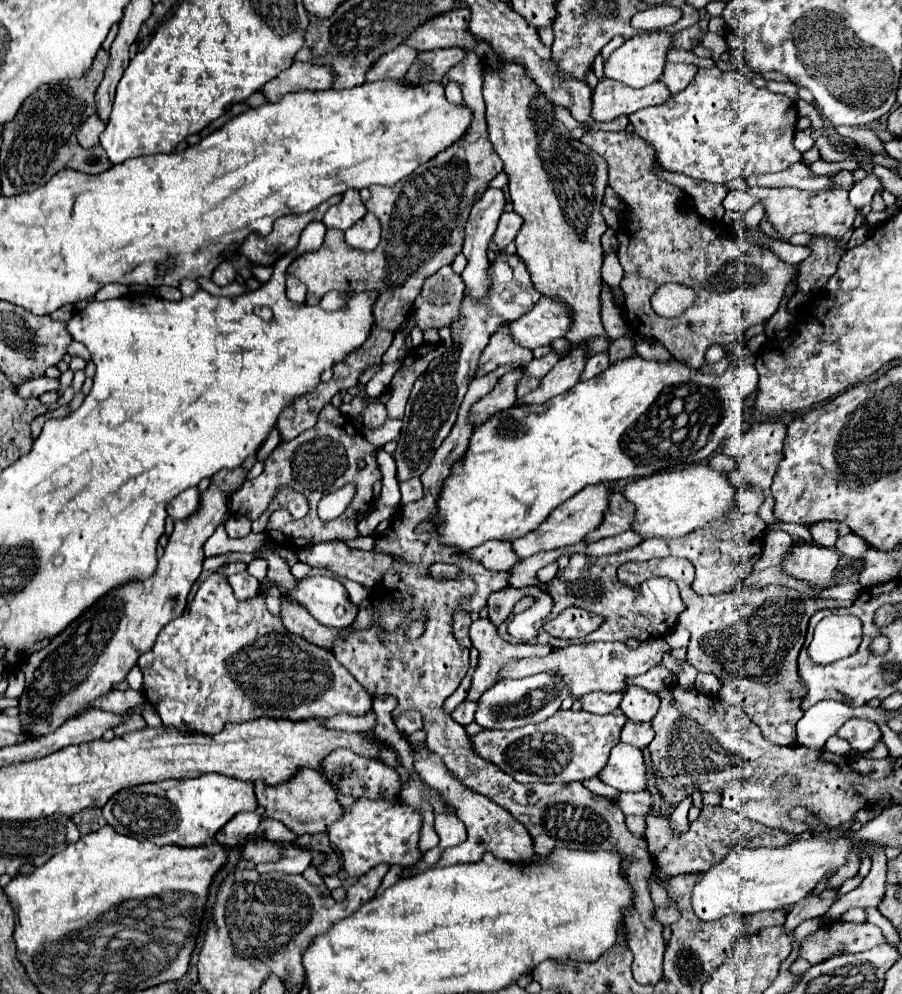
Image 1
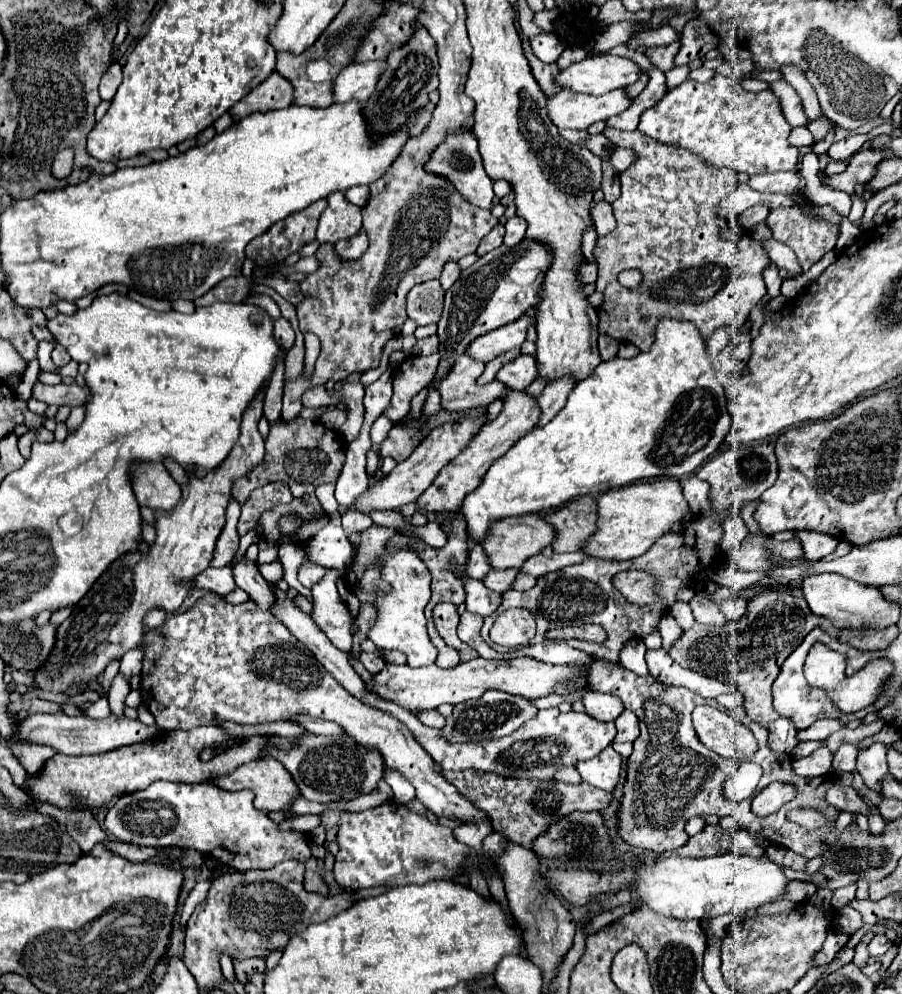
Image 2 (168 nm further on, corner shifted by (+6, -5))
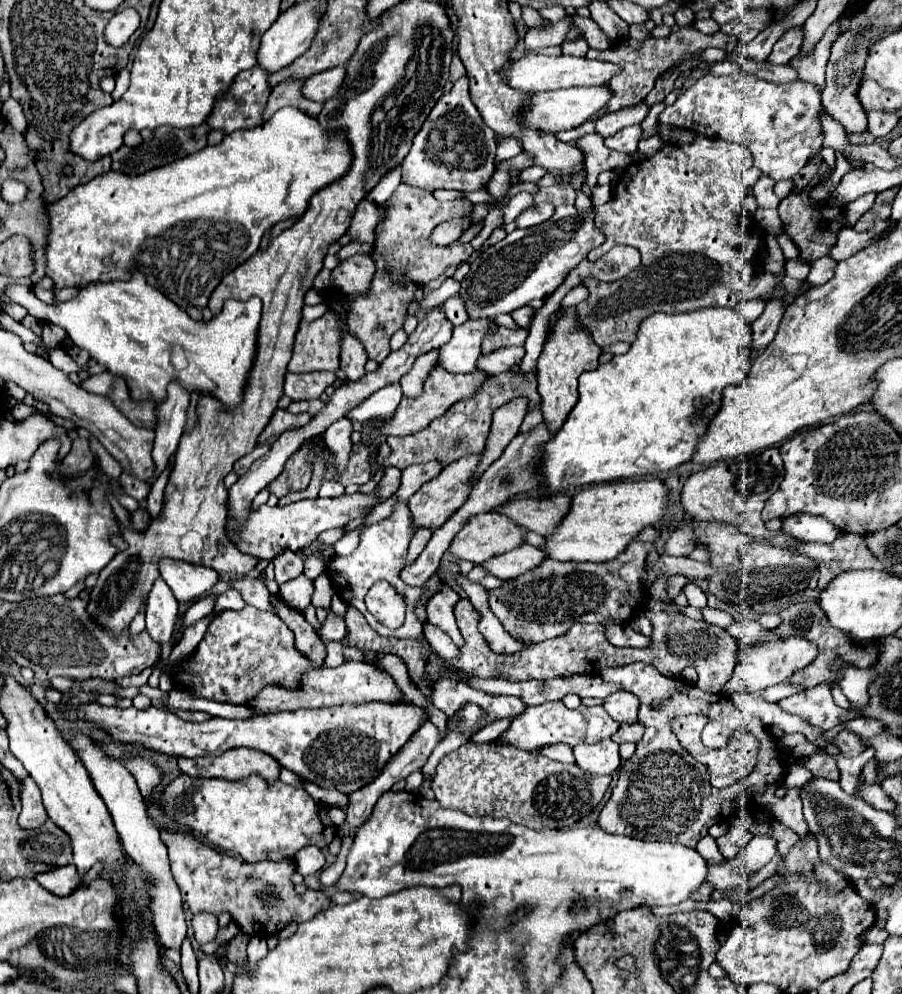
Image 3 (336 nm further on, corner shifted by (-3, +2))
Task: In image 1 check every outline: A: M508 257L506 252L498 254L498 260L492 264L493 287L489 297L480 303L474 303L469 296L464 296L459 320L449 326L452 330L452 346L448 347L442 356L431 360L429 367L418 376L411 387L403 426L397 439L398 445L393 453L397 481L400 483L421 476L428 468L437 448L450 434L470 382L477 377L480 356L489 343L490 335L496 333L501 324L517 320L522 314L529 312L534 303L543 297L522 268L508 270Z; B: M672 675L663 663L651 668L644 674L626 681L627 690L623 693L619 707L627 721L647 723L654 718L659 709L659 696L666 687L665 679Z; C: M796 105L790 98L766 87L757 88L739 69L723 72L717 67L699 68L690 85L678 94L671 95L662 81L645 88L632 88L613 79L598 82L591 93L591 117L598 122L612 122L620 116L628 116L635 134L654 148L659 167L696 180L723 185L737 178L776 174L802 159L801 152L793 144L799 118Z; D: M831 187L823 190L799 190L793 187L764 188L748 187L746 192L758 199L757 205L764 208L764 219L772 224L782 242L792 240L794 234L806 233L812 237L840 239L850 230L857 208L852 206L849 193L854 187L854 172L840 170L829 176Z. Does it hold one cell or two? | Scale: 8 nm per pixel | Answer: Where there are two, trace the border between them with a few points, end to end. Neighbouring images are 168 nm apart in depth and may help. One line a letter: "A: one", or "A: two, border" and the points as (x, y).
A: one
B: two, border (627, 689), (635, 684), (656, 693)
C: two, border (671, 95), (660, 104), (642, 107), (628, 116)
D: one

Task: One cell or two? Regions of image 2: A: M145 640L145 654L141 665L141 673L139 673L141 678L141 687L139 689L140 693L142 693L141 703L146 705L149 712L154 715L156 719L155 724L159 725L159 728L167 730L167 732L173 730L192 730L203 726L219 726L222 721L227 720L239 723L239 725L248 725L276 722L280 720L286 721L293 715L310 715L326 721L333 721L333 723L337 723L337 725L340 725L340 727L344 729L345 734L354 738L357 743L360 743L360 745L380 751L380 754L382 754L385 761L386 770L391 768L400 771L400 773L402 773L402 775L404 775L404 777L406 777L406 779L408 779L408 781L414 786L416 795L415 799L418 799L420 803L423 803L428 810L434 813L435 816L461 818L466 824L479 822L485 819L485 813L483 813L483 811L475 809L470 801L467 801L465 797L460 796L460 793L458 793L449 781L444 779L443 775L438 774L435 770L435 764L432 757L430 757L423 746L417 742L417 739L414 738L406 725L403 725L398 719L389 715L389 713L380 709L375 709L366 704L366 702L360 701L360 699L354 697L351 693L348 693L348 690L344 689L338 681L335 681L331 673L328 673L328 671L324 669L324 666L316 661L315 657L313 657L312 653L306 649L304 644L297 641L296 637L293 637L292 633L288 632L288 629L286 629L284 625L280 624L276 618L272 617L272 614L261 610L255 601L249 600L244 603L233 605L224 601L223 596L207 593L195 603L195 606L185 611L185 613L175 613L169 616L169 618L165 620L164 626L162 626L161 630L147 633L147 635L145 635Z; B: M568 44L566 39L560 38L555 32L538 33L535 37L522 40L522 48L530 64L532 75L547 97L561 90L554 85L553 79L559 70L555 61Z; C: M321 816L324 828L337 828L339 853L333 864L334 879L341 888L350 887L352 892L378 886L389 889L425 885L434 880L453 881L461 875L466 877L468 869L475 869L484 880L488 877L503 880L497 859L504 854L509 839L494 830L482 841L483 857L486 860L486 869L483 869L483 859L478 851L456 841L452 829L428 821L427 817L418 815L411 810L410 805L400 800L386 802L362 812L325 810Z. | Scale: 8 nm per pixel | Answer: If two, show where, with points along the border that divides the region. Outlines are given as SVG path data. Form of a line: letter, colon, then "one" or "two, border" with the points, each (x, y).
A: one
B: two, border (528, 38), (529, 48), (538, 58), (543, 62), (554, 62)
C: one

